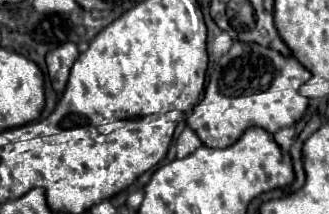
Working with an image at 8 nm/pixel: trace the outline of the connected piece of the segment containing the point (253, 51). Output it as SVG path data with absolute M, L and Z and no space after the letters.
M235 42L231 46L231 50L225 56L221 56L221 60L213 66L213 72L209 74L209 82L205 86L205 96L193 108L193 112L187 116L187 124L191 126L191 130L197 132L197 136L203 140L203 144L211 146L211 148L231 146L251 126L259 126L259 128L267 130L269 134L277 132L279 128L289 128L307 110L307 98L303 98L299 94L299 86L305 84L309 78L311 78L311 74L295 58L285 58L277 50L265 48L259 44Z

